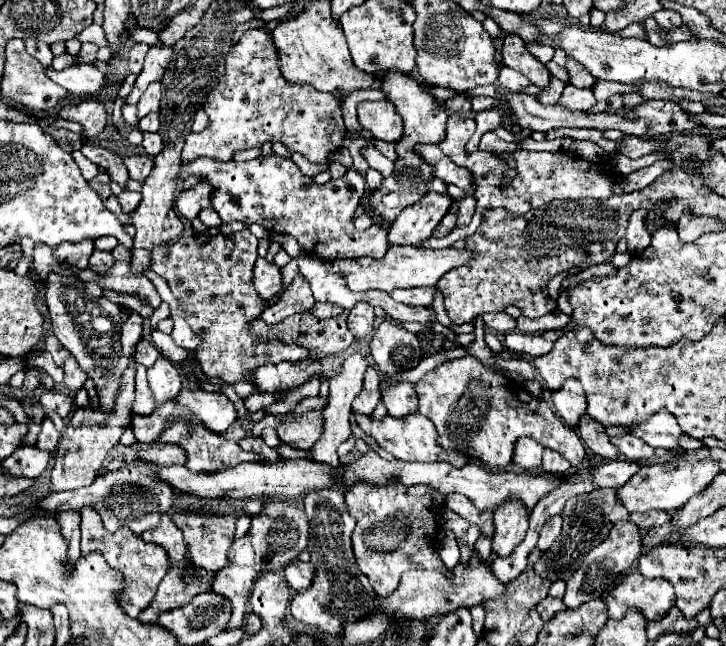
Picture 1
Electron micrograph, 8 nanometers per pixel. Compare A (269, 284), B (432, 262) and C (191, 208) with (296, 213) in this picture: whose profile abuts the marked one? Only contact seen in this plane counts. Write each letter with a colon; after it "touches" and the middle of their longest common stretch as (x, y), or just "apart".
A: apart
B: touches (360, 257)
C: touches (212, 190)

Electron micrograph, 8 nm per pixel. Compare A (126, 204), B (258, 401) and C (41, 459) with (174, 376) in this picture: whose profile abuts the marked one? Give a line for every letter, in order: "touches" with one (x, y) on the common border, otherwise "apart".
A: apart
B: apart
C: apart

